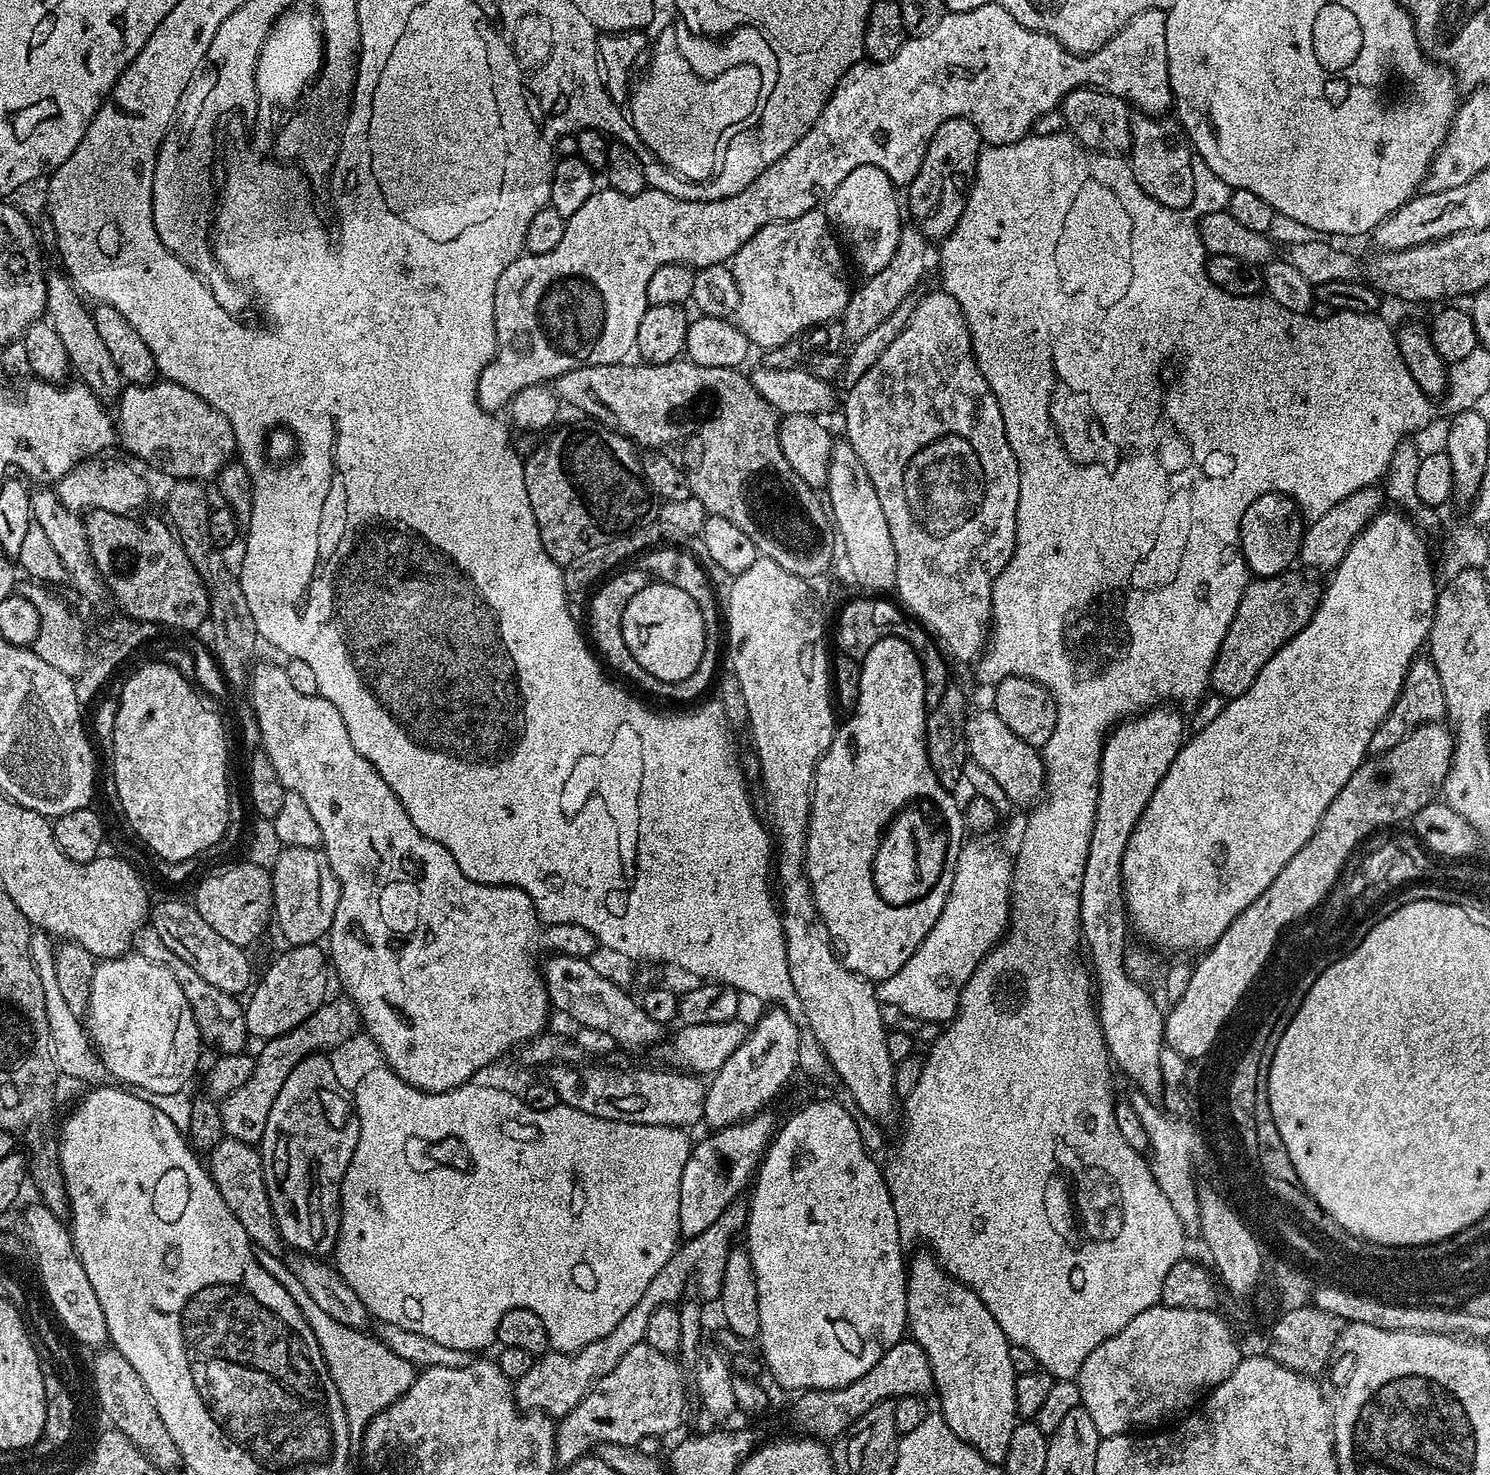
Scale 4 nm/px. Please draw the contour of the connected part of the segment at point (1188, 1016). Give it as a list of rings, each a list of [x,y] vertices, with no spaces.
[[[1440,722],[1424,724],[1408,733],[1404,741],[1395,744],[1385,756],[1365,759],[1350,782],[1342,786],[1338,798],[1330,802],[1326,814],[1322,814],[1322,822],[1318,822],[1318,830],[1314,830],[1310,842],[1306,842],[1306,846],[1302,846],[1302,850],[1298,850],[1298,854],[1294,854],[1294,858],[1290,858],[1290,862],[1282,866],[1278,878],[1274,878],[1274,882],[1270,882],[1270,886],[1266,886],[1266,890],[1262,890],[1262,894],[1258,894],[1258,898],[1254,898],[1254,902],[1250,902],[1250,906],[1246,906],[1246,910],[1242,910],[1242,914],[1238,914],[1238,918],[1230,922],[1226,934],[1222,934],[1222,938],[1218,938],[1218,942],[1214,942],[1214,946],[1197,959],[1201,960],[1195,961],[1190,986],[1186,986],[1182,998],[1175,1001],[1171,1005],[1172,1009],[1167,1009],[1166,1012],[1164,1039],[1167,1047],[1173,1048],[1188,1061],[1192,1061],[1197,1053],[1205,1052],[1208,1044],[1212,1044],[1213,1036],[1216,1036],[1216,1029],[1220,1028],[1220,1021],[1228,1016],[1232,1004],[1236,1004],[1237,997],[1244,992],[1245,986],[1250,986],[1248,980],[1252,980],[1252,974],[1263,973],[1272,960],[1278,947],[1276,939],[1280,940],[1282,936],[1280,931],[1287,924],[1295,925],[1303,921],[1324,904],[1345,865],[1352,860],[1352,851],[1356,847],[1359,849],[1369,836],[1379,833],[1383,824],[1396,824],[1399,820],[1411,821],[1413,814],[1422,810],[1422,806],[1433,803],[1441,795],[1444,779],[1452,765],[1454,747],[1453,733],[1449,729],[1447,732],[1444,726]]]

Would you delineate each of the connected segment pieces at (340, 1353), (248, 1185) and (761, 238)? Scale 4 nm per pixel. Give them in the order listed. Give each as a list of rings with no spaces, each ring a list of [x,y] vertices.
[[[296,1286],[292,1290],[296,1290],[293,1296],[298,1296],[299,1309],[302,1310],[307,1325],[313,1331],[314,1338],[318,1339],[323,1360],[338,1388],[339,1397],[342,1398],[351,1440],[354,1444],[361,1443],[366,1425],[413,1384],[416,1377],[415,1365],[406,1362],[405,1359],[399,1359],[388,1348],[374,1344],[371,1337],[366,1338],[365,1331],[335,1321],[330,1314],[315,1304],[314,1298],[311,1298],[302,1286]]]
[[[225,1138],[218,1146],[207,1153],[206,1167],[212,1175],[214,1186],[218,1186],[218,1194],[222,1194],[226,1206],[234,1210],[234,1218],[242,1222],[242,1230],[252,1239],[253,1245],[261,1252],[279,1253],[282,1248],[280,1231],[274,1222],[274,1214],[270,1210],[270,1202],[266,1194],[266,1178],[262,1170],[262,1158],[253,1145]]]
[[[813,210],[798,218],[762,226],[730,261],[738,286],[734,320],[746,334],[749,345],[757,344],[760,350],[782,348],[809,328],[840,318],[850,293],[844,260],[846,264],[842,245],[823,211]]]

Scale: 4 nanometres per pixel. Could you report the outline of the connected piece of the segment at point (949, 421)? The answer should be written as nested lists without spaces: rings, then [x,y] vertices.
[[[943,290],[919,297],[906,330],[902,330],[902,334],[898,334],[898,338],[894,338],[894,342],[886,346],[882,358],[878,358],[878,362],[874,362],[874,366],[870,366],[870,370],[866,370],[866,374],[862,374],[862,378],[851,384],[847,391],[848,397],[844,400],[843,435],[854,454],[858,454],[862,466],[866,466],[866,474],[870,474],[870,482],[874,486],[874,494],[878,494],[878,502],[882,502],[886,526],[890,526],[890,542],[894,542],[896,555],[895,595],[900,595],[899,603],[932,633],[941,649],[953,661],[975,661],[983,653],[990,635],[992,583],[998,578],[998,574],[1002,574],[1014,554],[1020,475],[1014,450],[1010,450],[1010,442],[1006,438],[1006,426],[1002,422],[998,398],[990,390],[986,378],[982,378],[982,370],[978,370],[976,359],[972,356],[972,335],[962,314],[962,306],[958,306],[956,299]]]

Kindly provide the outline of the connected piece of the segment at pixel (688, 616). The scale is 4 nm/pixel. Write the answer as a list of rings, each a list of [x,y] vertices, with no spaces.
[[[649,582],[645,588],[638,590],[630,602],[626,602],[626,610],[622,614],[622,638],[638,666],[646,670],[648,676],[667,684],[682,682],[698,670],[698,662],[702,662],[706,634],[702,610],[698,610],[698,602],[686,594],[686,590],[678,590],[670,582]]]

